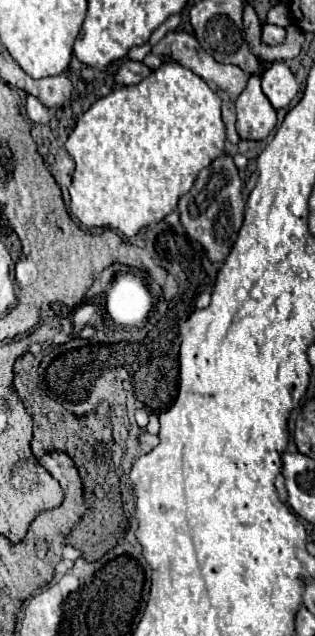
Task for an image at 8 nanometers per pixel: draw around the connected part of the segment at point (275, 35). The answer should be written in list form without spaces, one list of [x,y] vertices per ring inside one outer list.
[[[264,25],[264,27],[262,27],[262,37],[264,37],[264,43],[268,43],[268,45],[278,45],[278,43],[284,41],[286,31],[284,31],[282,27],[278,27],[278,25]]]

